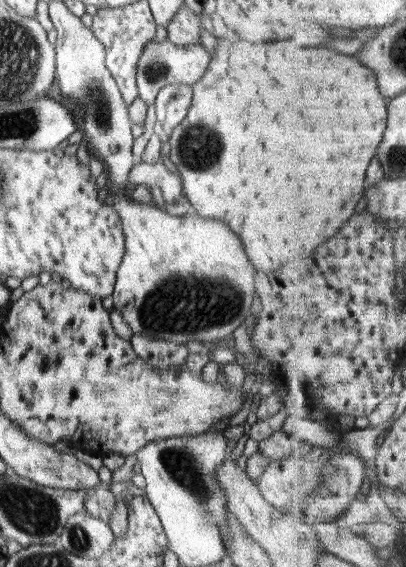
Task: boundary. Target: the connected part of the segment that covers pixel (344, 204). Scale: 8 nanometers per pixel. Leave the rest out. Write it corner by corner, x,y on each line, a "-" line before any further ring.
218,40
216,56
211,58
207,72
192,85
192,106
185,119
169,133
171,151
169,158
177,166
182,180
183,196
186,196
192,207
192,212
207,218
217,218
225,222
237,236
245,248
249,262
255,270
270,273
295,260
303,260
315,255
317,249
330,239
338,236
340,230
348,223
366,203
367,172
379,154
381,145
385,142
390,121
390,98
381,90
381,84
374,68
367,66
358,55
341,54
333,48
307,48
295,46
289,42
267,42
261,40

